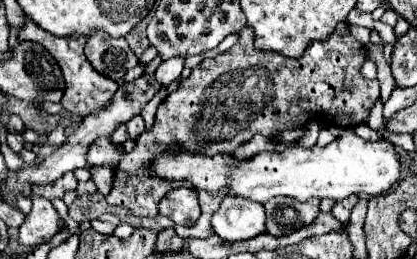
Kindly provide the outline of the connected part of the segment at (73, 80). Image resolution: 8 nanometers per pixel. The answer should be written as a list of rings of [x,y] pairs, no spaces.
[[[27,19],[25,27],[19,31],[19,39],[21,41],[35,41],[39,45],[43,45],[59,63],[61,71],[63,71],[63,77],[65,77],[65,83],[67,83],[67,89],[65,89],[65,95],[63,95],[63,109],[69,113],[69,115],[75,115],[75,117],[85,117],[85,115],[91,115],[93,111],[99,111],[99,107],[105,107],[111,103],[115,91],[117,91],[117,83],[109,77],[103,77],[101,73],[93,71],[91,63],[87,61],[83,49],[85,49],[85,43],[87,39],[83,39],[81,35],[71,35],[71,37],[55,37],[55,35],[49,35],[47,31],[43,31],[41,27],[37,27],[35,23],[31,23],[31,19]]]

